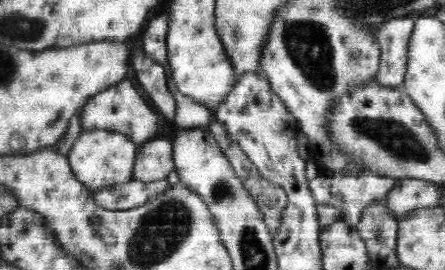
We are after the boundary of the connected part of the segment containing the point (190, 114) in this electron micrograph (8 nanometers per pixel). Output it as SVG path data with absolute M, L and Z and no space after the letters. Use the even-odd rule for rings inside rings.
M169 78L169 88L176 102L176 116L173 122L177 126L191 129L207 126L215 121L214 110L201 105L195 99L179 92L179 89L173 84L173 78Z

